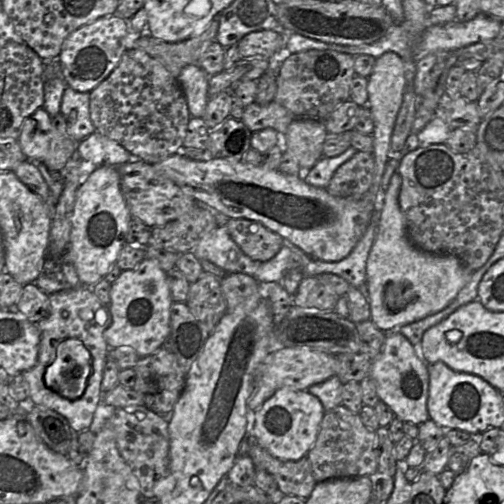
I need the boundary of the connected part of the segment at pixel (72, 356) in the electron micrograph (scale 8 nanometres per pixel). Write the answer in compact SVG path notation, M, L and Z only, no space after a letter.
M65 338L55 346L55 360L45 372L47 386L58 391L65 398L81 397L92 374L90 354L76 338Z

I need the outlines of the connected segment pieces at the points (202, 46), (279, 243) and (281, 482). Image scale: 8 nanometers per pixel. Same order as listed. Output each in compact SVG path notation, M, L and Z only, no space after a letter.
M215 18L200 35L173 43L156 38L149 33L143 33L130 43L130 48L145 51L159 60L172 76L177 78L185 66L198 65L202 54L212 42L216 41L218 28L219 21Z
M227 219L226 228L232 240L253 261L269 261L284 244L279 234L252 220Z
M251 434L248 437L248 456L253 460L256 470L263 469L270 473L284 495L307 500L317 485L310 460L306 456L299 461L277 459L261 447Z

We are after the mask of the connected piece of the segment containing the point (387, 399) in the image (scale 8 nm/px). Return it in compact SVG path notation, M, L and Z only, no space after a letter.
M398 330L385 333L384 347L381 353L372 360L370 377L375 382L379 399L391 408L395 416L403 422L419 426L429 419L428 364L417 357L414 346Z

